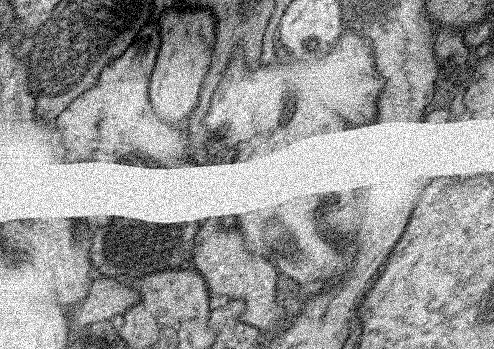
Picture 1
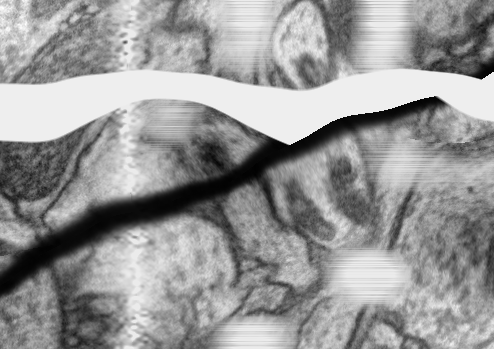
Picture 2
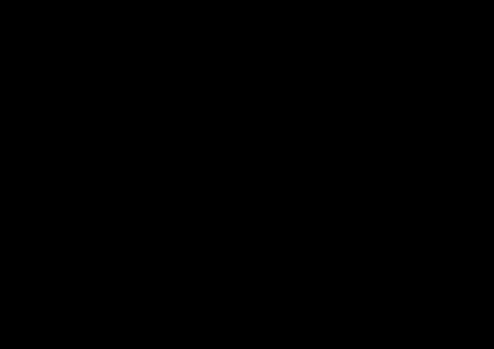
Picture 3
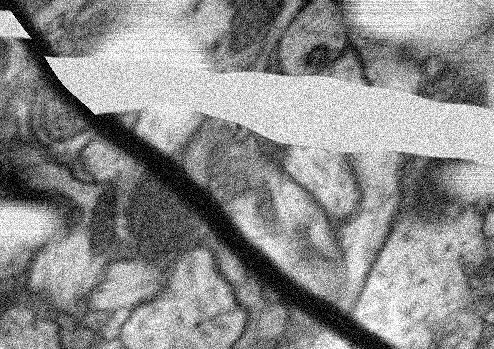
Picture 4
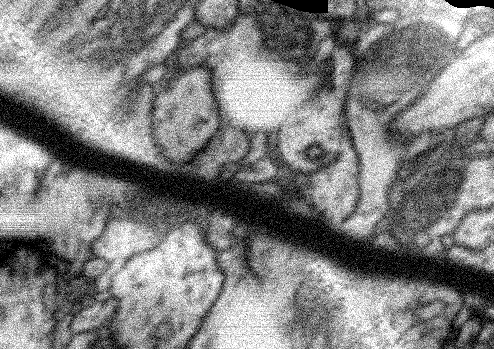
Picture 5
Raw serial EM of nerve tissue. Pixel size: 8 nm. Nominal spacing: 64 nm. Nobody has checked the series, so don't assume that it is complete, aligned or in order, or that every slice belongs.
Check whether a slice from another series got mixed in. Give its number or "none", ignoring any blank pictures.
none

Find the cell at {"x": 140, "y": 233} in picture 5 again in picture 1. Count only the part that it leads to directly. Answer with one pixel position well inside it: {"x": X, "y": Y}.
{"x": 105, "y": 298}

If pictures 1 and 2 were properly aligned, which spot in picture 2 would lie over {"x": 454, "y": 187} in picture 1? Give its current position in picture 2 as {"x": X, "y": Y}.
{"x": 458, "y": 157}

